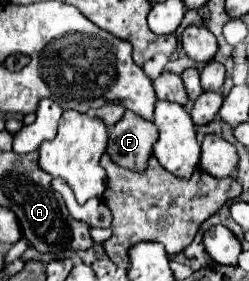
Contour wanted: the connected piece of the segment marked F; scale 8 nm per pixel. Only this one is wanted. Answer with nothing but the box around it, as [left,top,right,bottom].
[107,111,157,171]

